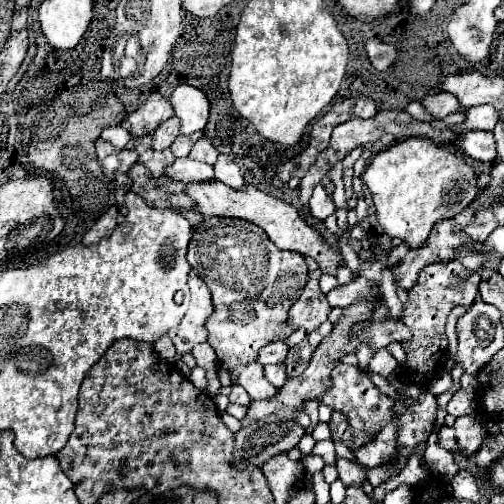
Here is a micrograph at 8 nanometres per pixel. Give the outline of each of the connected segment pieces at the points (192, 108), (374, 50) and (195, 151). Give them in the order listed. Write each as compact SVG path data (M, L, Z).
M180 85L172 93L170 101L174 103L176 117L182 121L182 135L192 135L206 127L210 117L210 101L198 87Z
M378 37L366 41L366 51L372 61L372 67L377 71L386 71L396 59L397 50L394 45L380 41Z
M202 137L202 139L198 139L194 143L194 147L190 151L190 157L196 159L196 161L206 161L206 163L214 165L216 157L218 157L218 151L216 151L216 147L206 137Z

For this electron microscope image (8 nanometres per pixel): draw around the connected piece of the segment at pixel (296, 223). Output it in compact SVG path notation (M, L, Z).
M212 181L212 183L188 183L186 185L186 193L196 201L196 209L202 213L202 215L220 215L220 217L238 217L238 219L244 219L244 221L250 221L258 227L262 227L266 231L266 235L270 237L270 241L280 247L280 249L288 249L288 251L298 251L302 255L308 255L312 257L320 271L322 273L328 273L332 277L336 277L336 269L344 265L344 257L340 251L332 249L324 235L320 231L314 229L314 225L310 225L302 215L300 211L278 199L278 197L272 197L260 189L256 189L254 185L242 189L242 191L236 191L232 187L226 187L224 183L220 181Z

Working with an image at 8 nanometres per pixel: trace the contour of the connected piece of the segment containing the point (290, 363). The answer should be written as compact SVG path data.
M330 321L322 323L320 329L308 333L306 339L304 339L302 343L298 343L298 345L294 345L294 347L290 349L288 359L286 359L286 371L288 371L288 377L298 377L298 373L304 371L304 369L308 367L308 361L310 361L312 353L316 351L316 347L320 345L320 341L322 341L324 337L330 335L332 327L334 327L334 325L332 325Z

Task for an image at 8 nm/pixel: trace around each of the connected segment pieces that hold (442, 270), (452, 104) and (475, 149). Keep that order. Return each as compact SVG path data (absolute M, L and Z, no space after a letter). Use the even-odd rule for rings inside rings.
M458 261L442 263L442 265L428 265L414 289L408 291L408 301L402 307L400 321L410 327L412 337L404 343L406 351L406 375L410 375L412 383L430 383L444 371L444 355L448 349L448 339L444 335L444 323L448 313L456 305L470 305L478 293L480 275L462 269Z
M438 93L438 95L428 95L424 99L424 107L438 119L450 115L450 113L464 113L462 105L458 103L458 99L450 93Z
M466 131L458 139L458 147L476 161L494 161L498 157L492 131Z

